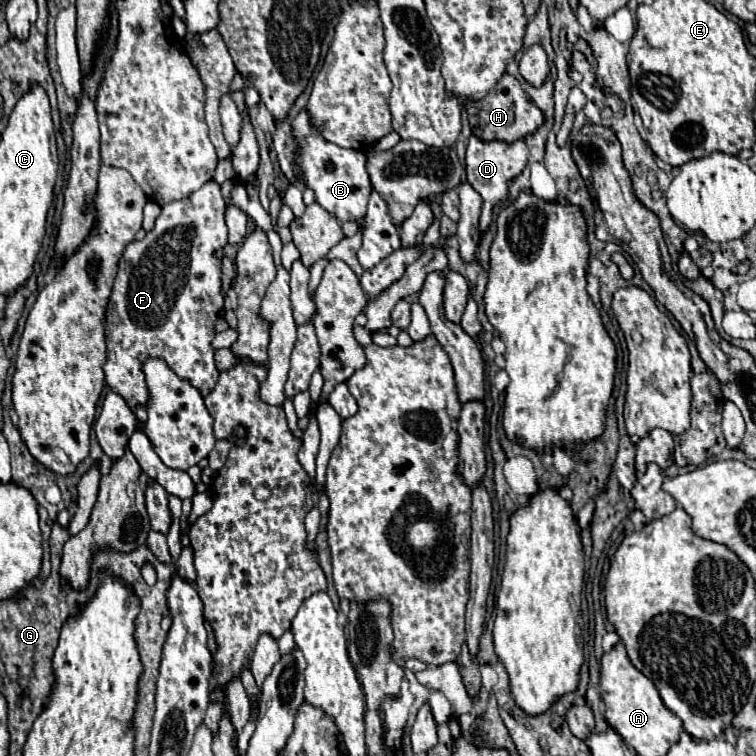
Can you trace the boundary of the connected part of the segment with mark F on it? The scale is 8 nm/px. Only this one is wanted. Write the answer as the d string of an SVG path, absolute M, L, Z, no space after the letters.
M208 181L198 191L194 191L190 197L162 205L162 213L156 219L154 229L148 231L142 241L132 241L130 245L126 245L126 253L122 255L122 265L118 265L118 277L114 279L114 289L112 289L112 295L110 295L110 305L106 309L106 347L108 347L108 359L106 359L106 365L104 365L104 373L106 373L106 385L114 393L118 393L130 405L132 411L136 411L138 405L142 405L142 407L148 405L150 393L146 393L146 379L144 379L144 371L142 371L142 361L148 361L150 357L158 357L158 359L166 361L170 365L170 369L174 369L174 373L178 373L178 377L182 377L184 381L190 381L190 385L194 385L202 393L202 397L206 397L206 393L210 393L210 389L214 389L214 385L218 383L220 371L214 365L216 349L212 347L212 339L216 337L214 325L216 325L218 313L224 309L224 295L222 295L222 251L228 245L228 227L224 223L224 211L226 211L226 203L222 199L220 185L214 183L214 181Z

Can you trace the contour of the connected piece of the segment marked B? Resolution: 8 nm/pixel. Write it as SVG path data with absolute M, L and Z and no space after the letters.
M302 111L294 119L294 137L296 145L300 149L300 157L296 159L302 175L304 175L304 185L314 189L316 201L338 221L358 221L366 213L368 197L372 193L372 185L366 173L366 157L362 151L356 149L344 149L338 145L332 145L324 141L318 131L310 125L310 117L306 111Z

